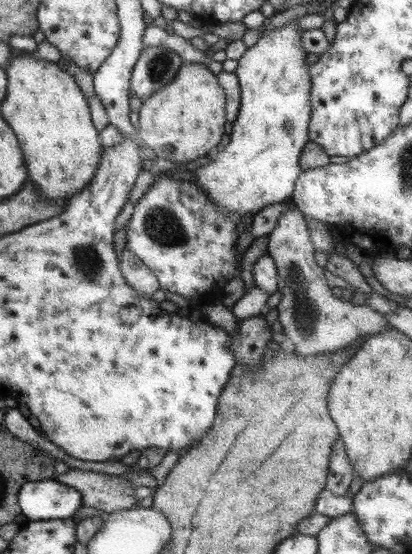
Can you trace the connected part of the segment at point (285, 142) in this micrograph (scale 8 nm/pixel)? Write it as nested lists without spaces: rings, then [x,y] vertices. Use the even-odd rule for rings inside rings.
[[[297,19],[285,27],[267,31],[255,46],[248,47],[238,60],[235,75],[240,85],[240,106],[237,117],[232,121],[230,142],[223,151],[215,152],[211,162],[204,161],[195,169],[195,183],[201,191],[223,211],[241,220],[249,221],[263,207],[283,203],[291,199],[295,182],[301,174],[299,165],[301,150],[310,141],[309,120],[311,117],[311,77],[309,66],[311,55],[300,45],[303,32]]]

